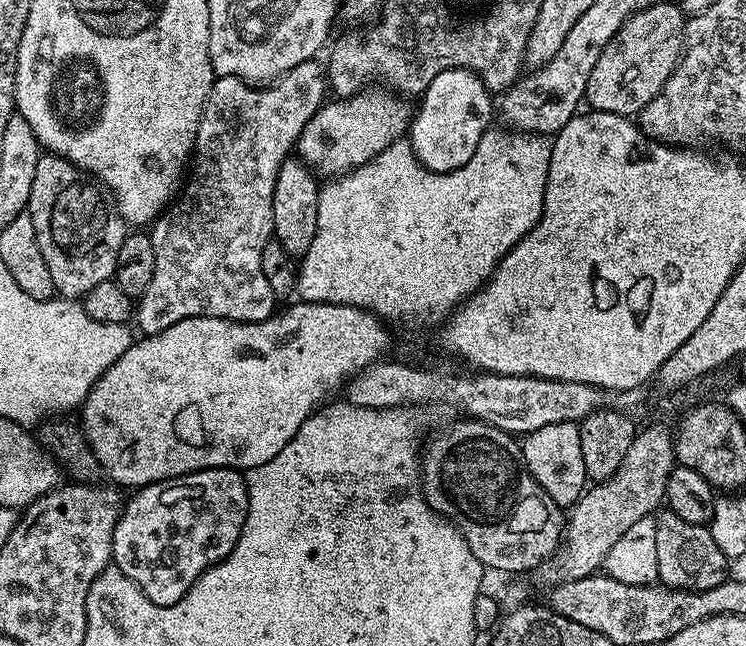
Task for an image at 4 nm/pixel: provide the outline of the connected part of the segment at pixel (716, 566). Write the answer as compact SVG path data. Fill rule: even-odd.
M667 508L656 515L659 581L670 588L704 592L724 584L729 577L729 557L722 554L707 525L684 522Z

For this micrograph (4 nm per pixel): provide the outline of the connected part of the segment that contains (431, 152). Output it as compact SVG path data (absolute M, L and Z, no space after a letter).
M451 68L442 70L442 74L430 82L418 103L420 109L415 109L410 121L410 143L420 165L430 172L453 172L466 166L466 162L474 158L478 142L482 142L484 133L489 131L492 108L494 112L493 93L488 91L475 72Z

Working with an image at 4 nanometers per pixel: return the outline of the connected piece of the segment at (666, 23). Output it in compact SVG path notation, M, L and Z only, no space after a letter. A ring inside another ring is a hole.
M654 2L646 10L635 12L614 34L614 38L602 50L594 70L590 70L590 82L584 91L589 109L606 114L635 117L666 86L670 74L676 69L684 51L684 26L686 14L679 3L660 4Z

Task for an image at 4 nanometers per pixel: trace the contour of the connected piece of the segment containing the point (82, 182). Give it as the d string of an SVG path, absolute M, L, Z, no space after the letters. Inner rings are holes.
M41 154L38 168L34 170L34 186L30 186L26 215L34 222L38 250L42 250L42 258L46 258L50 278L54 278L54 286L61 297L82 298L90 290L94 290L98 282L106 282L115 277L118 250L122 250L126 225L116 199L95 176L83 172L64 156Z

